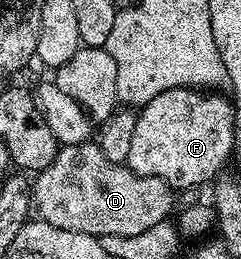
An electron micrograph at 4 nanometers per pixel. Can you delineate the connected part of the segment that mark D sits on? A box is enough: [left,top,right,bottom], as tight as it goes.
[32,142,175,238]

